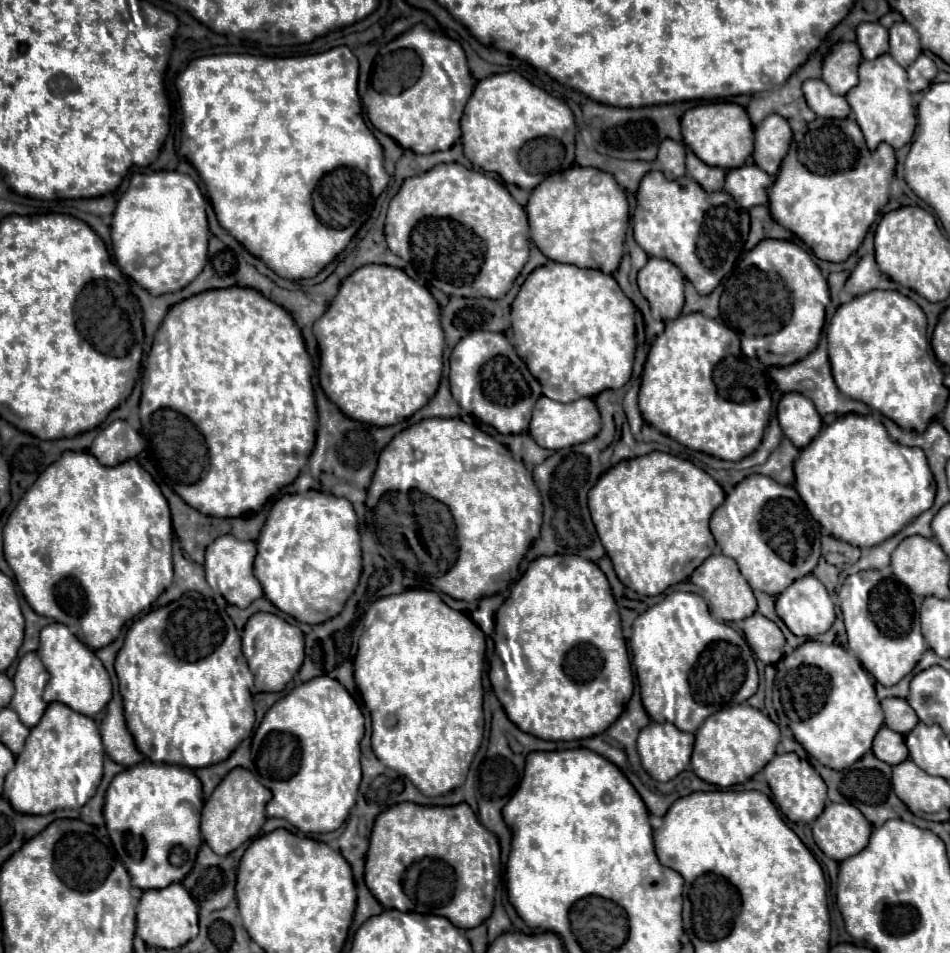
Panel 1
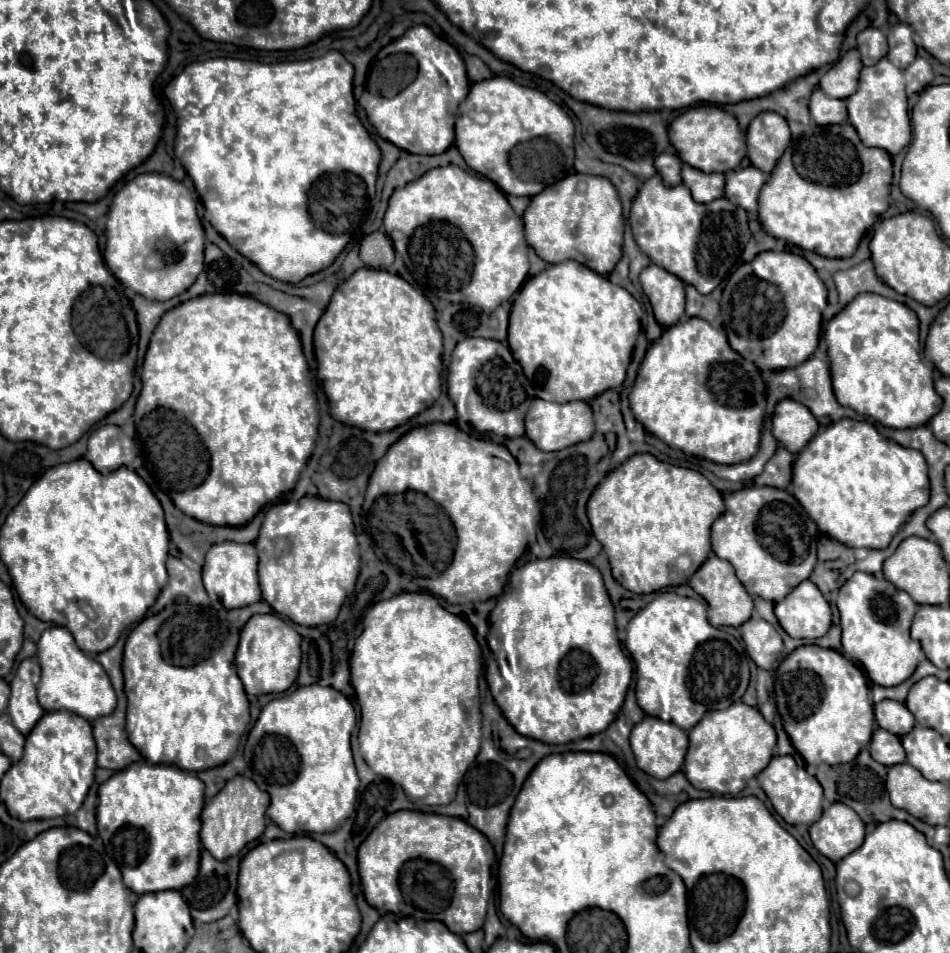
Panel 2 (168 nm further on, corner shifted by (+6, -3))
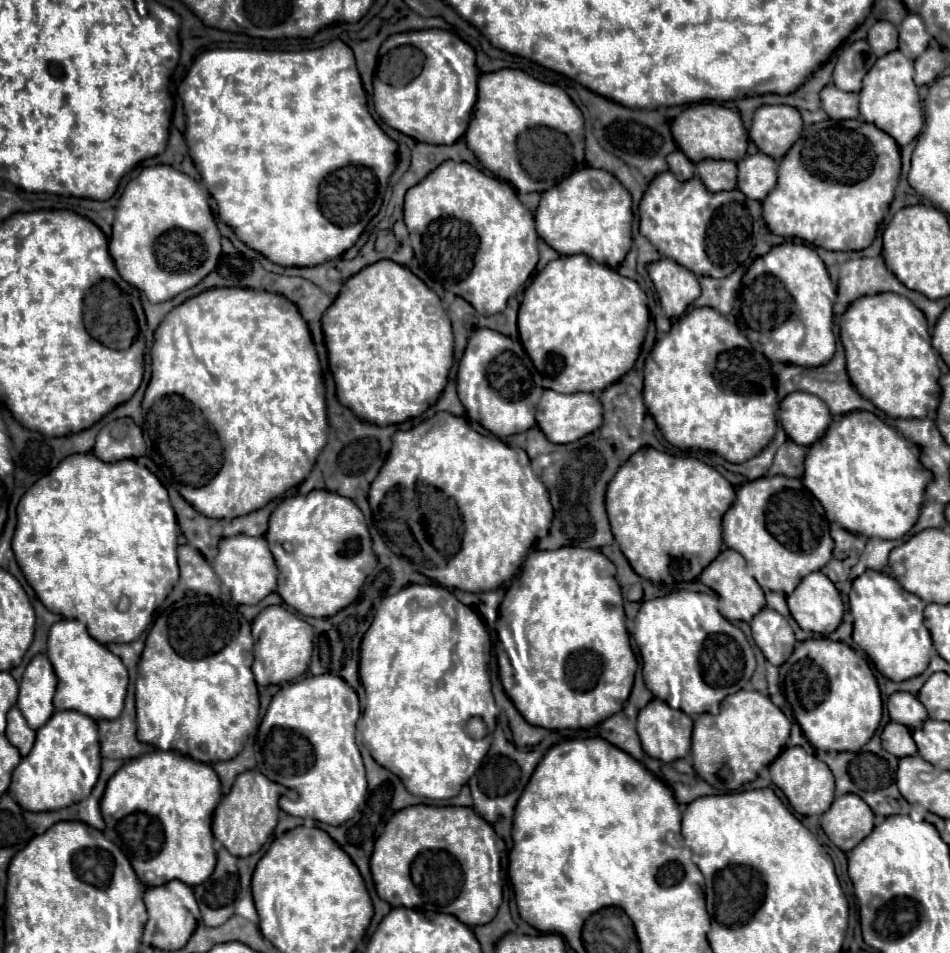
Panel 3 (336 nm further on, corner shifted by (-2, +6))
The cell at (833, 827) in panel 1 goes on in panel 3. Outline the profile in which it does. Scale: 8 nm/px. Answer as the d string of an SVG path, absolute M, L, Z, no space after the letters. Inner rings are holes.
M856 795L836 797L832 807L820 817L820 825L828 839L848 853L874 827L874 813Z

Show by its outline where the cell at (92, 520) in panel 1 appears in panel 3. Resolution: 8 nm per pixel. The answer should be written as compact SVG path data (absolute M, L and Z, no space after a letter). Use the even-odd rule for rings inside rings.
M92 453L70 455L52 473L40 477L24 493L24 497L18 503L16 515L18 515L18 525L16 525L16 531L14 531L12 549L14 549L16 561L18 561L24 577L26 577L26 581L32 585L32 589L36 591L38 599L44 603L46 609L50 609L52 613L64 615L66 619L82 621L86 625L88 633L102 645L108 645L108 643L130 643L130 641L138 639L142 635L142 631L150 625L156 607L168 597L168 593L172 591L172 587L178 581L178 523L176 523L174 509L172 509L172 505L168 501L168 491L164 489L164 485L156 479L156 475L152 471L148 471L142 465L138 465L134 459L124 459L124 461L118 461L118 463L104 463Z

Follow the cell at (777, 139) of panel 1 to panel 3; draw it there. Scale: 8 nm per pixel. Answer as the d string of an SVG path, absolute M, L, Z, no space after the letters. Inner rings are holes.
M762 105L756 109L750 127L750 139L774 161L780 161L786 155L786 151L798 141L800 133L800 113L790 105Z

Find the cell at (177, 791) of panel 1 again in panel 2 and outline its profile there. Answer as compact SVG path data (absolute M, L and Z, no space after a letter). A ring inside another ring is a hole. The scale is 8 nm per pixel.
M134 762L132 766L116 772L98 788L98 836L104 840L108 856L118 864L124 884L136 892L182 890L194 882L200 870L200 812L204 806L204 782L176 766Z

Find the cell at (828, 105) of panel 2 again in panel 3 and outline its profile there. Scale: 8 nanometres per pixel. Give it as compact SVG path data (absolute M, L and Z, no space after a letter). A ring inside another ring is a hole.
M826 85L820 91L822 109L832 119L856 119L858 117L858 93L846 93L834 85Z

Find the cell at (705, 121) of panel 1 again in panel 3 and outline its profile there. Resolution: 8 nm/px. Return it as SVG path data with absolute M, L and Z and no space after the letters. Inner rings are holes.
M698 103L686 107L674 121L672 121L672 135L682 153L692 161L698 163L702 159L728 159L740 161L746 155L748 135L742 125L740 113L716 103Z

